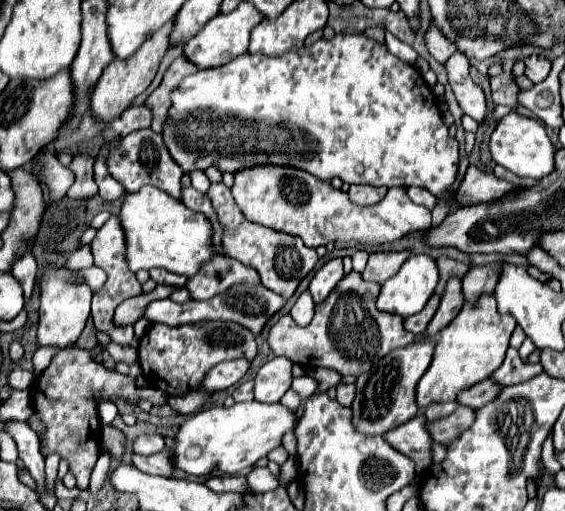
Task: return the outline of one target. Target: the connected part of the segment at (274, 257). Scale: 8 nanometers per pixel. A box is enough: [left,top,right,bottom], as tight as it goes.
[208,182,318,298]

